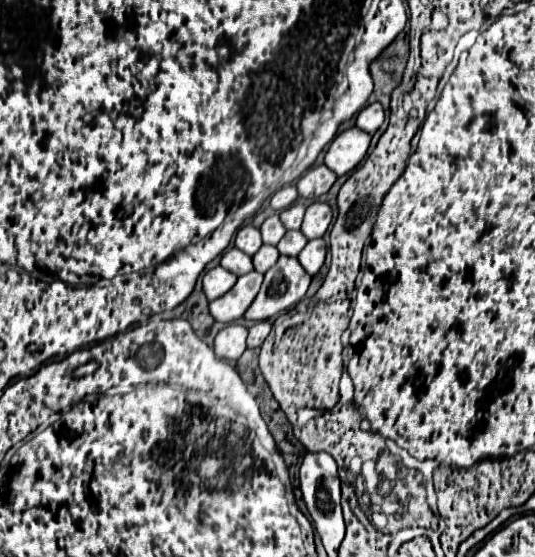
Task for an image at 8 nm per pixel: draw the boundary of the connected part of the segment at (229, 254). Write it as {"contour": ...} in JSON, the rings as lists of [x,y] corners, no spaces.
{"contour":[[[231,248],[223,254],[221,258],[221,266],[229,272],[233,272],[235,276],[241,276],[241,274],[247,274],[253,270],[253,262],[249,256],[245,256],[245,252],[237,250],[237,248]]]}

